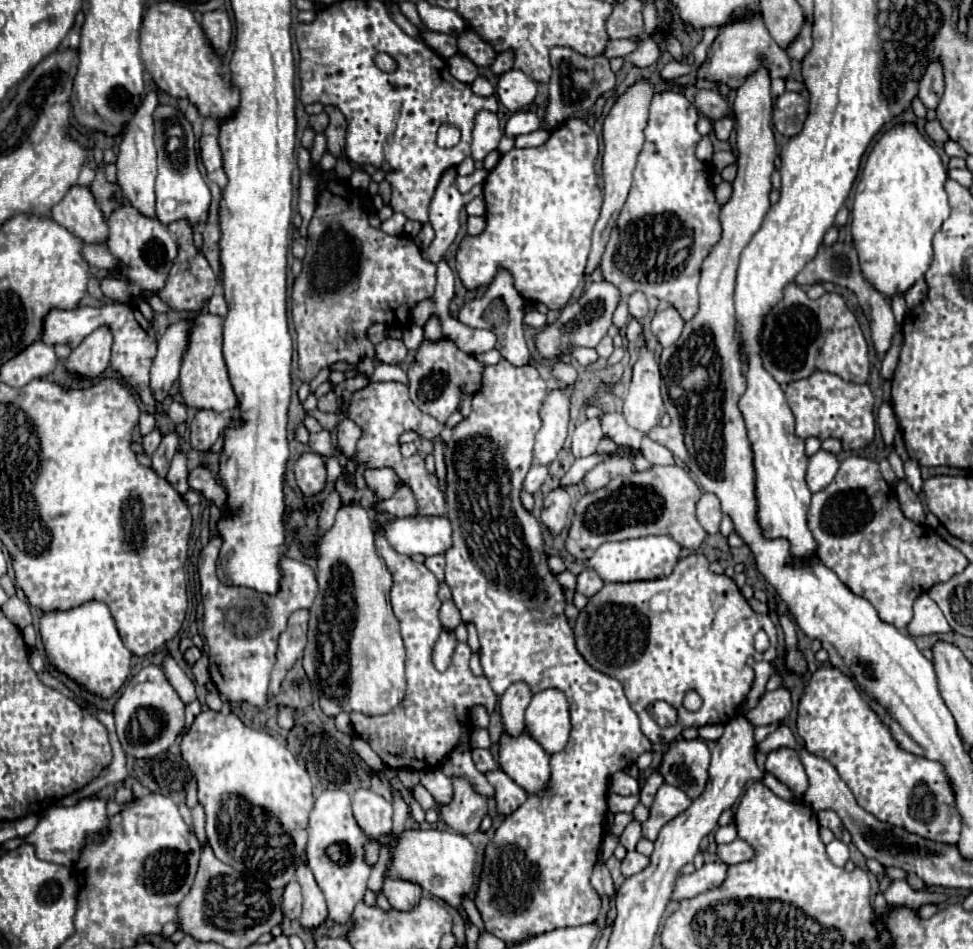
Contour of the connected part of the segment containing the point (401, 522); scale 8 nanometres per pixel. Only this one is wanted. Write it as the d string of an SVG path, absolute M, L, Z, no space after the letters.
M412 516L396 518L388 526L388 542L400 554L436 556L452 548L452 524L448 516Z

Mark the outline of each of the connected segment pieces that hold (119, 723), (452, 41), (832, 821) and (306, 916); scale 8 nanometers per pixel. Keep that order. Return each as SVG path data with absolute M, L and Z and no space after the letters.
M146 666L134 674L114 706L116 734L122 750L134 758L154 758L166 752L184 728L184 702L168 684L160 666Z
M422 32L424 42L440 56L440 58L452 58L456 54L456 38L450 34L440 34L440 32Z
M822 810L822 812L818 812L818 822L820 822L820 826L830 828L836 838L840 838L840 834L842 834L842 822L840 822L840 818L838 818L838 814L834 810Z
M304 858L296 866L296 882L302 886L302 896L304 896L300 924L304 928L314 928L326 920L328 910L326 910L324 894L320 892L320 888L318 888L318 884L316 884L316 880L314 880Z

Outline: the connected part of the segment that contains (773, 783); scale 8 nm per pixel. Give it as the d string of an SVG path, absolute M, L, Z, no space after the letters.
M764 772L764 778L762 778L762 782L776 794L776 796L780 796L780 798L784 798L784 800L794 800L794 796L792 796L792 792L784 786L784 784L780 784L770 772Z

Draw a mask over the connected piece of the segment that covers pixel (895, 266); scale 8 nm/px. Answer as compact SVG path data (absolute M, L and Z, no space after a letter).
M912 122L886 130L868 154L854 194L850 228L864 276L868 276L868 280L886 296L892 296L898 290L906 292L928 270L928 264L932 262L932 236L950 216L944 190L946 178L948 176L942 158Z

